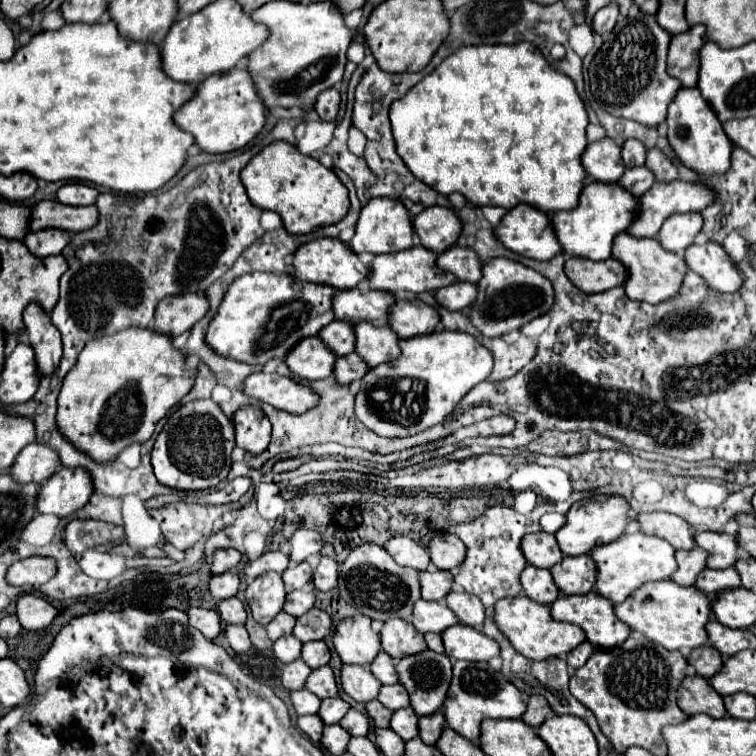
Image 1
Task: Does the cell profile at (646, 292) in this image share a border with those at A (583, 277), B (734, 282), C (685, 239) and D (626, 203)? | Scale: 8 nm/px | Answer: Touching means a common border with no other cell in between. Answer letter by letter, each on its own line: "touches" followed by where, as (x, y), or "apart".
A: touches (623, 266)
B: touches (685, 262)
C: touches (665, 248)
D: touches (612, 241)

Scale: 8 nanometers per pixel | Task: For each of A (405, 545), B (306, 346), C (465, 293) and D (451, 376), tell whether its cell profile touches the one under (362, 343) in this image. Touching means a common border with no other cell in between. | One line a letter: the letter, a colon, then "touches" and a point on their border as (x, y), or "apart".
A: apart
B: apart
C: apart
D: touches (392, 358)

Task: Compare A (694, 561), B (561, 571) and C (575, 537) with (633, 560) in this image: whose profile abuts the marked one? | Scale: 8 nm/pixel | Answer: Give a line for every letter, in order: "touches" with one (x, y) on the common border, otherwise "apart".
A: touches (677, 563)
B: touches (597, 570)
C: touches (606, 544)

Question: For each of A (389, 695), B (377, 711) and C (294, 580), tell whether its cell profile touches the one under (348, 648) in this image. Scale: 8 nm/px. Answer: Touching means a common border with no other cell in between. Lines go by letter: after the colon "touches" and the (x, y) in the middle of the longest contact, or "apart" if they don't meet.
A: apart
B: apart
C: apart

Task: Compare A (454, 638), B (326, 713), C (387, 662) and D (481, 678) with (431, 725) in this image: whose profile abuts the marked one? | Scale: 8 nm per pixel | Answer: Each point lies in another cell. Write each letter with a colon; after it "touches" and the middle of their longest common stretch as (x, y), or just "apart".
A: apart
B: apart
C: apart
D: touches (445, 716)

